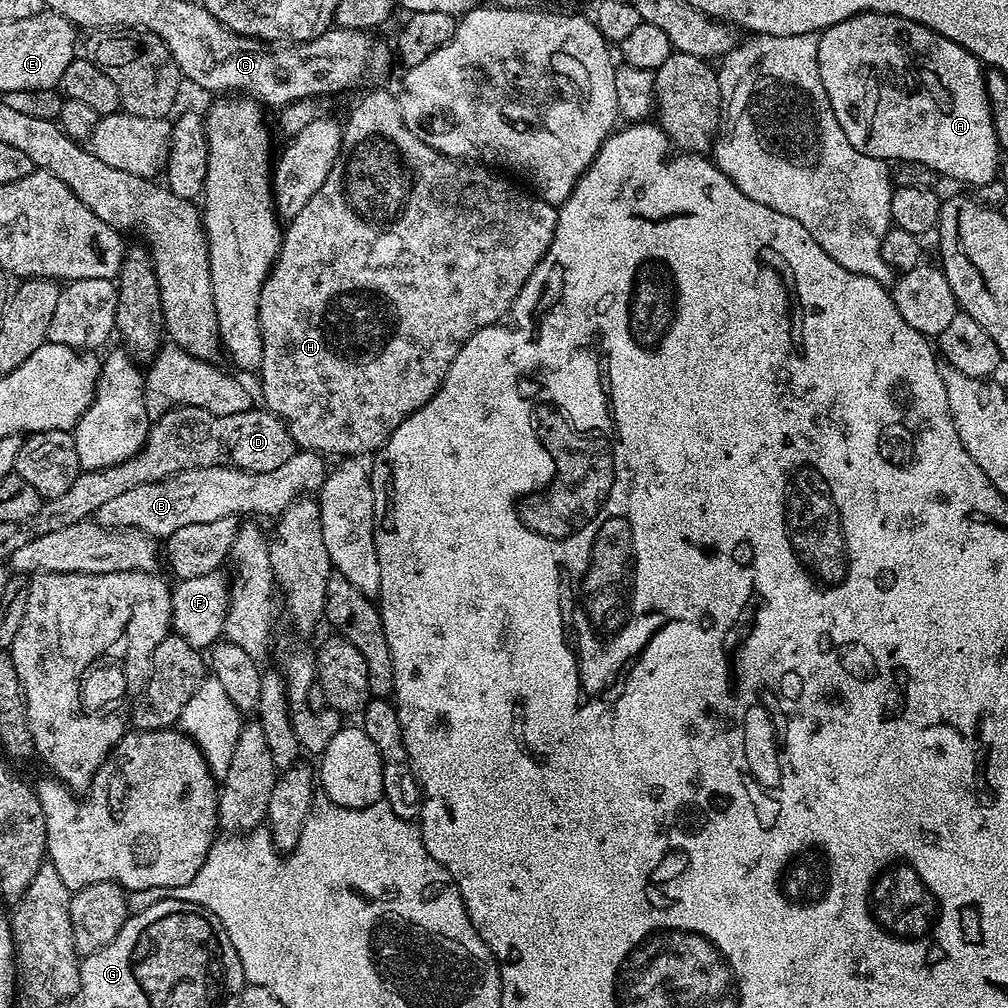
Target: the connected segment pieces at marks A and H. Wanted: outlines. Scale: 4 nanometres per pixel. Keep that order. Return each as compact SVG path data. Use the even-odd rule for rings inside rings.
M859 12L856 16L851 16L834 26L823 29L819 33L819 38L818 70L822 74L822 86L826 86L826 94L830 98L834 118L838 118L838 126L842 126L842 134L846 134L846 142L850 142L854 150L885 162L905 160L908 164L921 164L922 167L929 168L932 172L941 172L942 175L949 176L952 180L961 180L962 183L973 184L973 186L990 183L997 179L1002 149L994 130L992 107L988 101L988 91L984 81L986 68L974 54L970 54L970 50L958 46L958 42L950 42L950 38L942 38L942 34L910 18L885 12Z
M372 92L369 96L362 97L360 105L349 114L348 121L343 121L342 131L344 137L340 143L340 157L334 162L330 174L326 174L326 182L322 182L322 190L318 190L318 194L314 194L314 198L310 198L310 202L296 216L291 217L287 221L286 227L282 232L280 253L277 254L276 263L268 271L268 277L262 286L262 294L258 298L258 318L260 319L260 329L262 330L262 358L258 365L258 373L260 372L260 392L264 395L263 407L283 420L288 428L288 433L292 435L292 440L296 444L297 449L306 452L318 452L325 458L331 458L331 456L336 456L335 458L364 458L364 455L367 457L369 454L376 453L388 441L390 434L394 434L394 430L398 430L398 426L402 426L402 422L406 418L410 418L410 414L414 414L414 410L426 406L426 402L432 400L432 395L440 389L440 384L446 378L446 374L450 370L458 350L462 350L465 342L479 328L485 328L491 324L499 324L511 313L512 303L518 298L526 278L530 278L530 274L538 266L538 262L546 254L546 250L554 238L558 208L557 205L548 204L531 191L528 191L528 193L523 192L520 188L515 188L510 181L503 180L500 176L495 176L492 173L495 171L489 170L479 163L461 162L451 156L443 156L438 150L426 146L426 142L422 142L422 138L418 138L418 134L414 134L414 130L410 130L410 126L406 126L406 122L402 118L399 99L395 95L391 96L388 92Z

